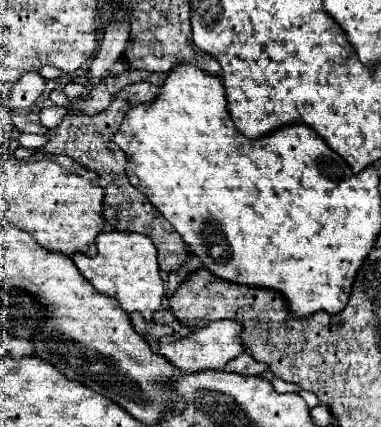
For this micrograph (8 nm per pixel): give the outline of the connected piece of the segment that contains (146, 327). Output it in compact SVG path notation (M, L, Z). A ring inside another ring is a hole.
M130 314L130 322L134 326L134 330L150 344L150 348L154 352L158 352L160 348L160 338L162 336L168 336L168 334L174 334L174 330L170 326L164 326L164 324L156 324L156 322L146 322L142 318L142 314Z

